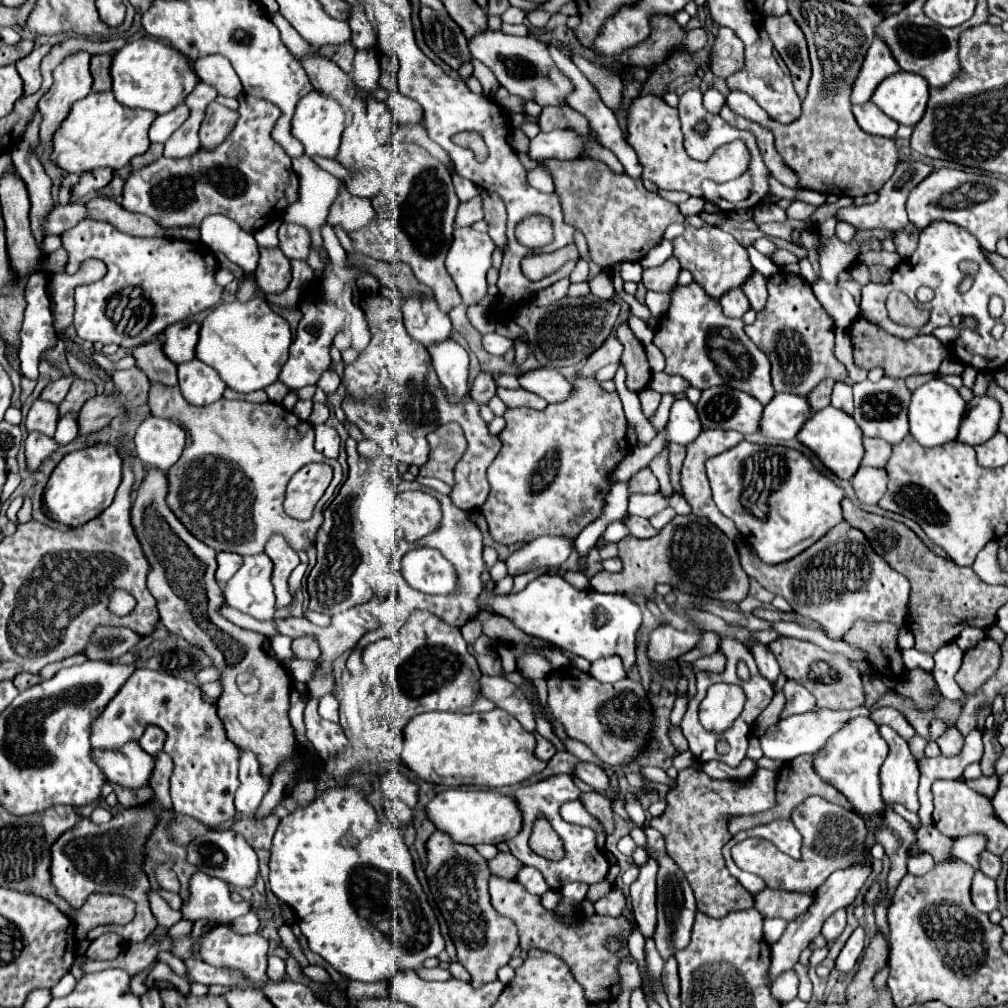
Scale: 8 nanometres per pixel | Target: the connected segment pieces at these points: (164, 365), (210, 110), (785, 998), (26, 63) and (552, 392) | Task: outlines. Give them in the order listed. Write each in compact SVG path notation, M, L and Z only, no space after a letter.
M147 342L143 346L137 346L133 350L133 358L137 362L137 368L147 372L147 378L151 382L161 382L165 386L177 384L177 366L163 354L161 342Z
M211 102L207 106L201 130L199 130L199 140L203 150L215 150L233 130L239 114L235 110L229 110L227 106L221 106L217 102Z
M789 968L789 970L785 970L781 976L777 976L773 980L771 992L773 992L775 998L779 998L785 1004L785 1002L791 1002L797 996L797 988L799 988L797 972L793 968Z
M49 44L45 46L37 46L29 56L21 58L17 62L17 72L23 80L23 94L35 94L41 86L41 74L39 74L39 64L41 64L41 58L49 52Z
M539 368L519 376L519 384L545 398L547 402L563 402L573 394L573 384L567 382L557 370L553 368Z

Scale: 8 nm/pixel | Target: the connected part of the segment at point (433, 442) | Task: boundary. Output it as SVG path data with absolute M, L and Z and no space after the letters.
M447 422L427 436L431 454L429 462L419 468L421 476L435 476L453 486L453 466L467 449L467 440L457 422Z

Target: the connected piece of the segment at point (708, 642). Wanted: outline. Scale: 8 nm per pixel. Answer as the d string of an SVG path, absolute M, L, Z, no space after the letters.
M705 631L701 634L701 640L698 647L690 652L680 656L676 662L681 664L683 662L692 662L701 657L710 656L718 649L718 642L720 634L712 631Z

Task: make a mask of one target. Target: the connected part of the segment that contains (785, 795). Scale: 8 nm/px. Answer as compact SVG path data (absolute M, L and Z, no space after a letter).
M797 756L795 760L785 762L785 766L777 772L777 804L775 804L773 808L761 812L761 814L755 814L755 816L729 818L729 832L731 832L731 834L737 834L739 830L749 830L749 828L753 828L753 826L757 826L757 824L767 824L767 822L771 822L771 820L775 820L775 818L789 818L791 810L793 810L797 804L801 804L805 798L809 798L809 796L821 796L821 798L825 798L825 800L829 800L829 802L835 802L835 804L839 804L839 806L843 806L843 808L847 808L847 810L851 810L851 812L857 814L857 810L853 810L853 806L849 806L849 800L847 800L841 792L833 790L833 786L829 786L827 782L823 782L823 780L815 774L815 770L813 770L813 766L811 766L811 762L809 762L809 756Z

